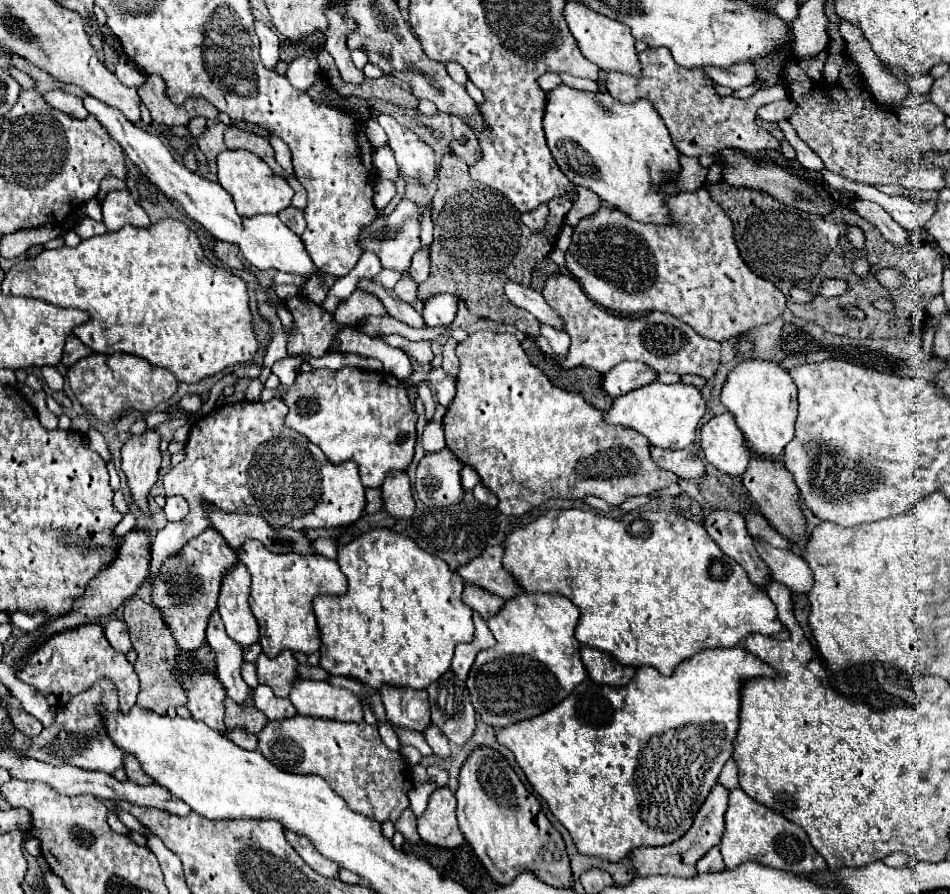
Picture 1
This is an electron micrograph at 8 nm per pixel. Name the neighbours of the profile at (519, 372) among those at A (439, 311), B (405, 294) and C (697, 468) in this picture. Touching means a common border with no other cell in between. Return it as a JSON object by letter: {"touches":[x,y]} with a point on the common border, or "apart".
{"A":"apart","B":"apart","C":{"touches":[660,466]}}

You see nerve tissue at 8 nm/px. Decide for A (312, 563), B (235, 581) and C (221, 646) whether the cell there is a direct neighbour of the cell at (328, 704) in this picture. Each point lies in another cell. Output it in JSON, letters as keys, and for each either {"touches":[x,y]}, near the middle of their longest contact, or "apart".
{"A":"apart","B":"apart","C":"apart"}

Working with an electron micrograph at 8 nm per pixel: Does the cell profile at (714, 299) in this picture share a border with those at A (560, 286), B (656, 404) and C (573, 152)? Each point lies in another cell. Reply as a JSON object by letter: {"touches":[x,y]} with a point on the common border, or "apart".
{"A":{"touches":[685,323]},"B":"apart","C":{"touches":[648,222]}}

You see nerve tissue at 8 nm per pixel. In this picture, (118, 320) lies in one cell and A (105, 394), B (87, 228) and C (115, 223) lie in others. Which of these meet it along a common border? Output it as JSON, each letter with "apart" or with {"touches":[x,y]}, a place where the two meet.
{"A":{"touches":[141,358]},"B":{"touches":[94,236]},"C":{"touches":[129,224]}}

